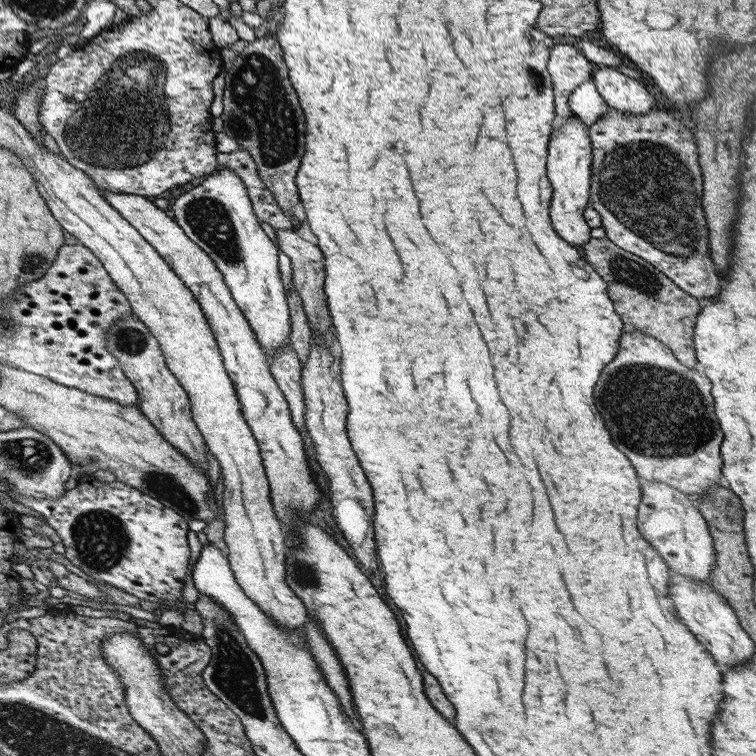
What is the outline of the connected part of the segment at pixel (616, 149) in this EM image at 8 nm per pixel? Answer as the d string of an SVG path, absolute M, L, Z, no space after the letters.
M654 106L639 115L607 107L605 115L589 126L587 134L592 156L588 205L599 214L604 237L651 264L697 299L700 307L711 303L721 278L709 257L707 223L701 208L702 174L692 127L661 107Z

